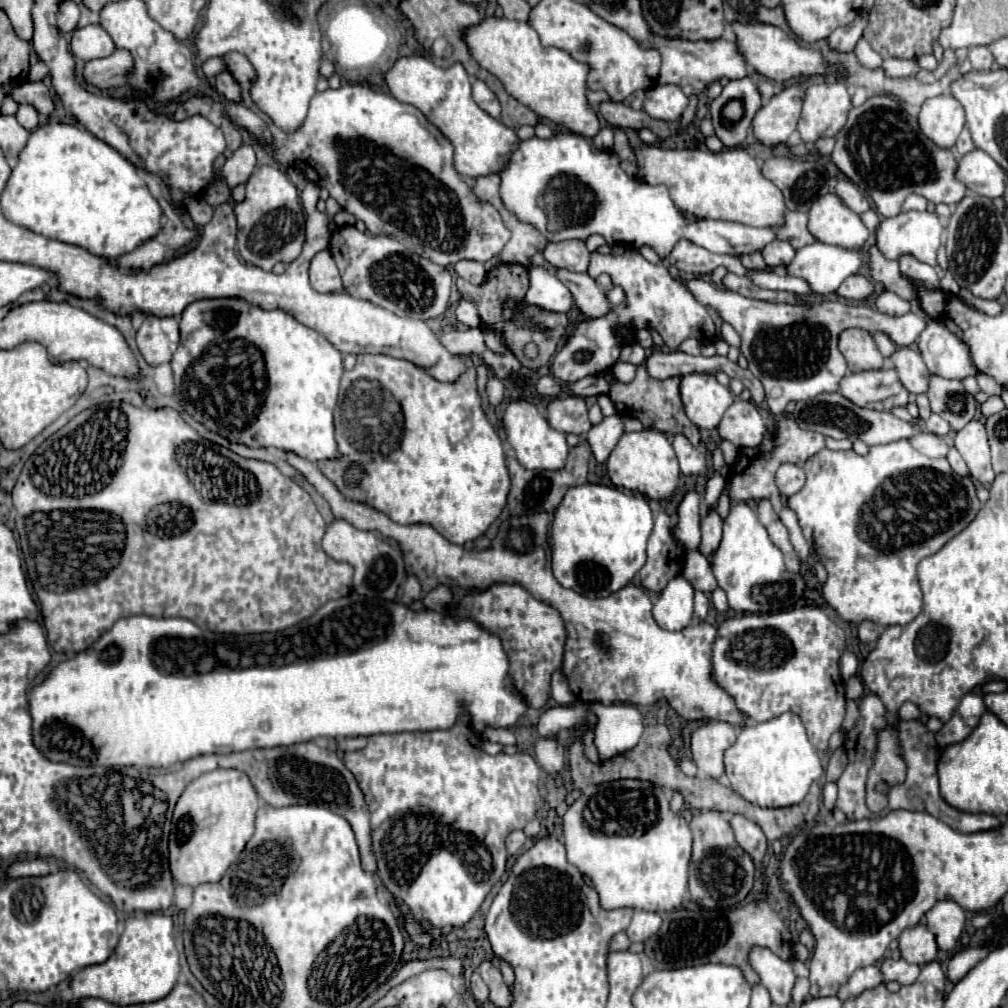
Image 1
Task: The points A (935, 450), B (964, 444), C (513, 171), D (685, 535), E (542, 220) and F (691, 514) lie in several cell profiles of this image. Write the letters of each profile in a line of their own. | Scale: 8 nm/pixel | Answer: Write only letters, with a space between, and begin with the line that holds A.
A
B
C E
D F

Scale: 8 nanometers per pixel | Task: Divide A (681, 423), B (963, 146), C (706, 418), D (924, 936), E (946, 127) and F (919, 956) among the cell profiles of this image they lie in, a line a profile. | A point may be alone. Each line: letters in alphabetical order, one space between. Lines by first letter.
A
B
C
D F
E

